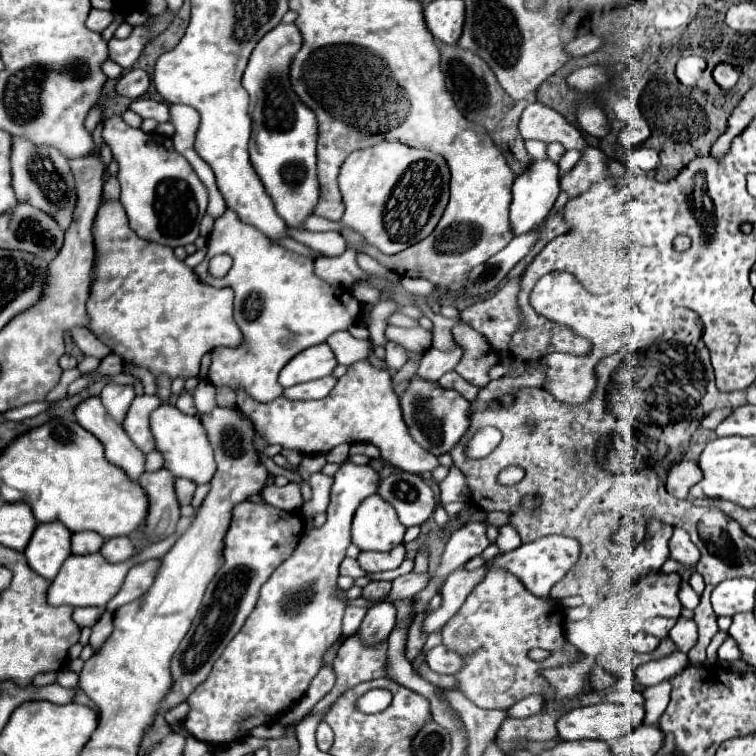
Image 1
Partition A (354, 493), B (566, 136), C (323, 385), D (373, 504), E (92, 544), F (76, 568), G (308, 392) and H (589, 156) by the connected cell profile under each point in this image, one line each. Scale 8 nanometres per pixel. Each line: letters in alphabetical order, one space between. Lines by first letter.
A
B
C G
D
E
F
H

